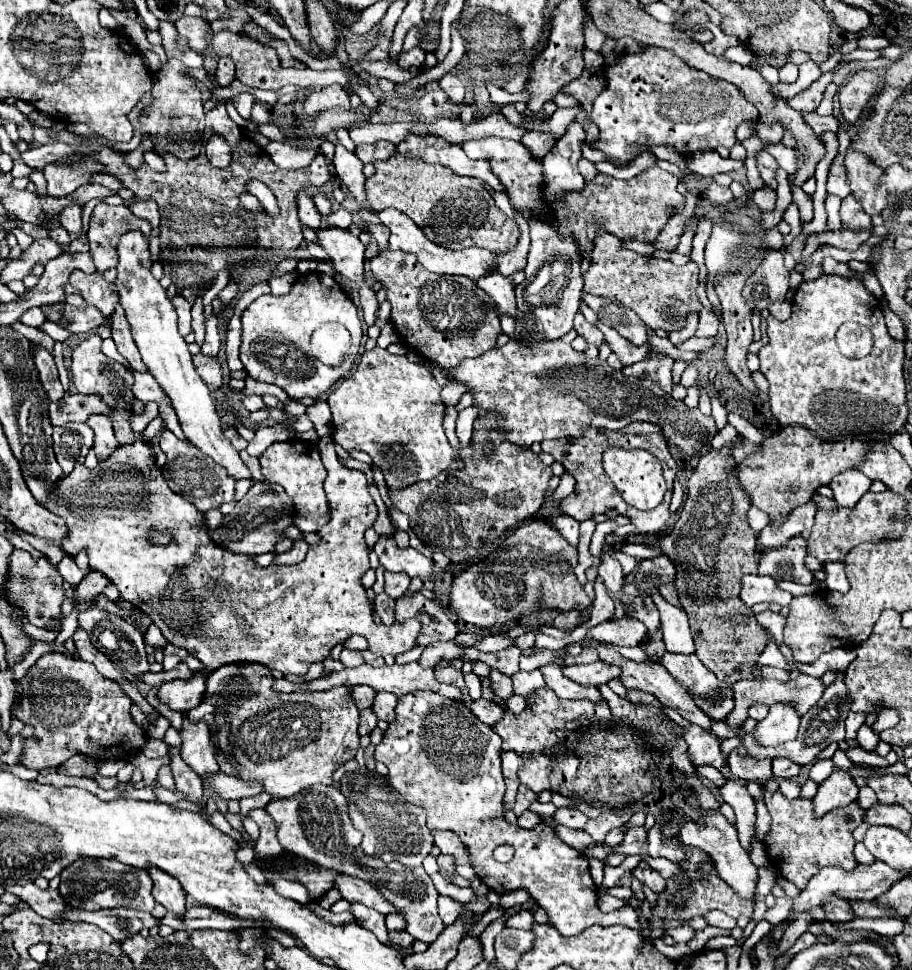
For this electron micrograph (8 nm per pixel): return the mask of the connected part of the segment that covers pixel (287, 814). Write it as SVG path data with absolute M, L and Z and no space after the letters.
M315 784L311 788L301 790L291 798L277 798L267 804L267 814L277 824L277 838L283 850L297 854L309 862L315 862L323 868L333 868L341 874L359 876L369 880L381 894L395 904L407 920L407 932L423 942L433 942L439 932L445 928L437 914L437 890L429 878L429 874L419 868L409 868L399 862L385 864L379 858L363 856L359 846L359 830L353 826L347 812L347 798L335 788L325 784Z

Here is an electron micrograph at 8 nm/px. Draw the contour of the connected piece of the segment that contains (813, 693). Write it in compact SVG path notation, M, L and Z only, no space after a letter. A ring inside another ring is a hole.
M799 674L797 678L793 680L787 680L787 682L779 682L779 680L741 680L737 684L733 684L733 692L735 692L735 708L733 712L727 716L727 722L733 724L733 728L741 728L745 724L745 720L749 718L747 710L753 706L753 704L777 704L777 702L791 702L793 708L797 708L797 714L799 716L805 716L805 712L821 698L825 686L819 682L819 678L813 678L813 676L807 676L807 674Z

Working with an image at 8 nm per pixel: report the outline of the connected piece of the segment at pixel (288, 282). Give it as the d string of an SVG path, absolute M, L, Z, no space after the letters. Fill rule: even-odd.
M297 269L283 274L283 276L277 276L277 278L271 278L269 280L269 286L271 286L271 292L273 294L287 294L292 288L292 284L299 278L300 273Z

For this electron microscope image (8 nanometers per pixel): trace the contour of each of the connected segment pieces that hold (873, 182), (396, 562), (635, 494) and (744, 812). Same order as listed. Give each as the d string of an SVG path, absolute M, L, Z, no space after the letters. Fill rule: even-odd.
M849 148L849 154L845 156L845 168L851 192L861 200L861 206L869 216L877 216L887 206L887 190L879 184L883 170L853 148Z
M379 538L375 544L375 554L387 572L405 572L411 578L423 576L423 580L435 580L435 576L439 576L433 572L431 558L413 548L397 548L395 538Z
M607 448L603 454L603 468L615 488L621 492L623 500L639 510L655 508L665 494L665 480L659 460L647 450L621 450L621 448Z
M727 780L727 784L719 790L721 790L725 802L735 810L735 816L737 816L735 828L739 832L741 846L747 852L751 852L751 842L753 842L753 834L755 834L755 802L753 802L751 794L747 792L747 788L741 782L735 782L735 780Z

